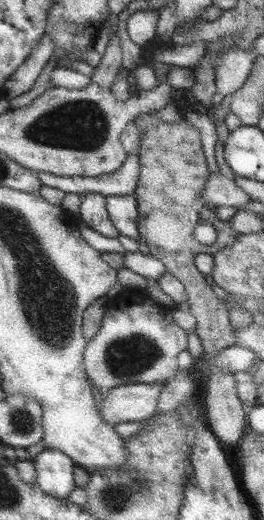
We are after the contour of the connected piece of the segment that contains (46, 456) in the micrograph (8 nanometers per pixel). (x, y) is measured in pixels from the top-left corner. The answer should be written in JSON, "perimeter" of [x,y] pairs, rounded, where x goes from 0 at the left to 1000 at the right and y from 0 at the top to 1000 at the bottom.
{"perimeter":[[[170,860],[125,883],[152,940],[208,958],[246,960],[288,935],[288,888],[235,865]]]}

